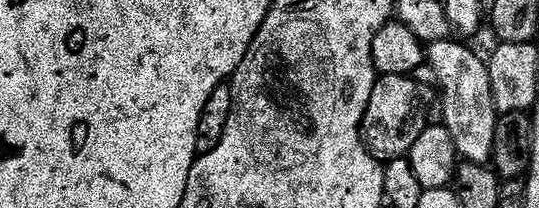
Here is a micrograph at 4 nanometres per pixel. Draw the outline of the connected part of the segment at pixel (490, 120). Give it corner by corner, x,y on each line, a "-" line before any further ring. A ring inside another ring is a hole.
457,39
428,42
427,65
428,68
433,68
433,73
441,84
439,97
443,101
446,116
444,126
455,143
458,158
483,165
493,155
493,140
499,114
492,97
491,78
486,62
465,45
468,44

